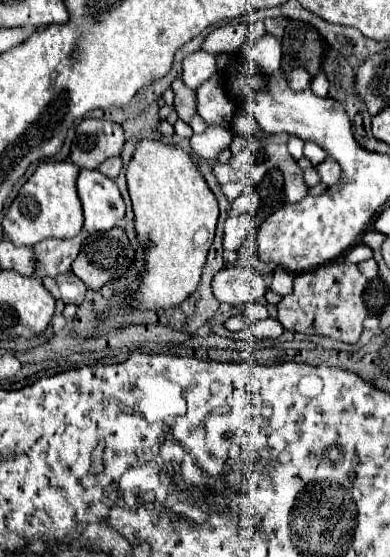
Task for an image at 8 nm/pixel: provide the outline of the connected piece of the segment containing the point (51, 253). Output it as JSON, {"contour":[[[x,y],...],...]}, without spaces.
{"contour":[[[79,232],[75,238],[47,238],[35,244],[37,254],[37,278],[57,276],[71,270],[73,260],[81,250],[81,242],[85,240],[85,232]]]}

